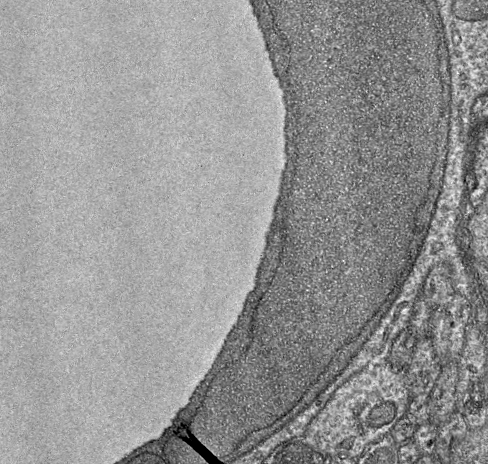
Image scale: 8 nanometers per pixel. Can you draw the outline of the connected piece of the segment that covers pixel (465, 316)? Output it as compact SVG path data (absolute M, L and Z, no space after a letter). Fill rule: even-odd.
M457 292L449 302L433 308L429 321L429 337L442 365L459 360L470 321L470 301Z

